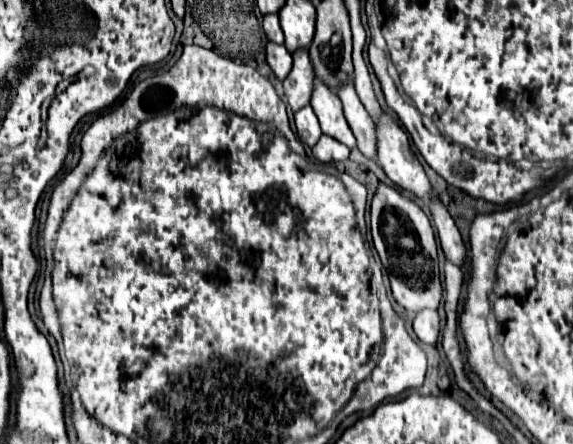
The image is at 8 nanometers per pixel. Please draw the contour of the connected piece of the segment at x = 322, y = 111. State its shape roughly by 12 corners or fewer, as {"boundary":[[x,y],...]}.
{"boundary":[[320,81],[312,109],[322,133],[354,149],[356,139],[336,93]]}

